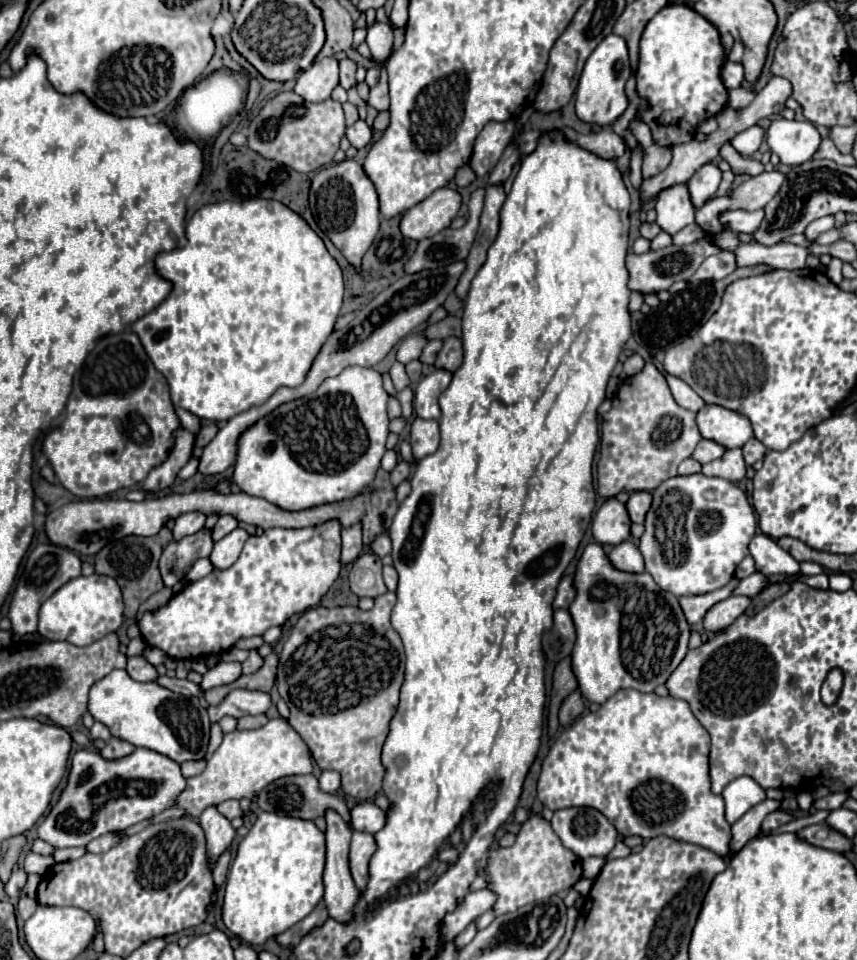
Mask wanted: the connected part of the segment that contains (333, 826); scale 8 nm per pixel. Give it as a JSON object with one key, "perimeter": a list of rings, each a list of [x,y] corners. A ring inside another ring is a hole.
{"perimeter":[[[326,810],[326,870],[324,870],[324,904],[328,908],[328,914],[334,920],[348,920],[352,916],[352,904],[356,904],[356,896],[360,894],[354,886],[354,880],[348,870],[348,848],[350,848],[350,836],[352,830],[348,822],[334,810]]]}

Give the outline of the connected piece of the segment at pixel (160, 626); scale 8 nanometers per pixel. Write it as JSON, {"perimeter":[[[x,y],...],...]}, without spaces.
{"perimeter":[[[328,520],[312,528],[268,528],[260,536],[250,536],[240,558],[226,570],[212,570],[198,582],[188,582],[186,588],[156,612],[146,612],[140,626],[142,636],[150,646],[164,650],[176,660],[194,660],[206,654],[222,654],[240,638],[262,636],[270,626],[284,626],[294,614],[302,614],[316,606],[330,590],[340,574],[340,532],[338,520]]]}

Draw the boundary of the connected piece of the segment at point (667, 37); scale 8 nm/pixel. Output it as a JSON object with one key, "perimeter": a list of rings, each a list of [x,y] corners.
{"perimeter":[[[668,4],[648,22],[640,40],[640,62],[636,70],[636,82],[640,96],[646,98],[650,104],[650,108],[640,114],[640,120],[650,126],[652,136],[658,144],[670,146],[690,140],[700,120],[716,116],[726,106],[726,88],[720,80],[722,64],[724,64],[724,50],[720,44],[718,30],[690,6]]]}

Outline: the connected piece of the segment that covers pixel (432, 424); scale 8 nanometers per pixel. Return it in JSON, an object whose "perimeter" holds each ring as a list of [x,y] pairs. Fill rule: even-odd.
{"perimeter":[[[416,418],[412,422],[410,446],[412,446],[412,454],[414,454],[416,460],[436,452],[438,442],[440,442],[440,430],[438,430],[438,422],[436,420]]]}

